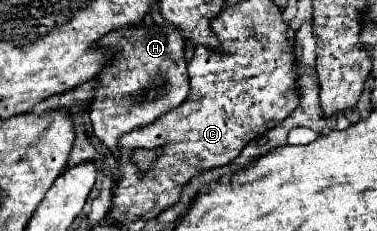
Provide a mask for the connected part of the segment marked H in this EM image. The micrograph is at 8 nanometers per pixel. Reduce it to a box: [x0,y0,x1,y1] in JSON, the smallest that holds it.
[88,18,190,160]

